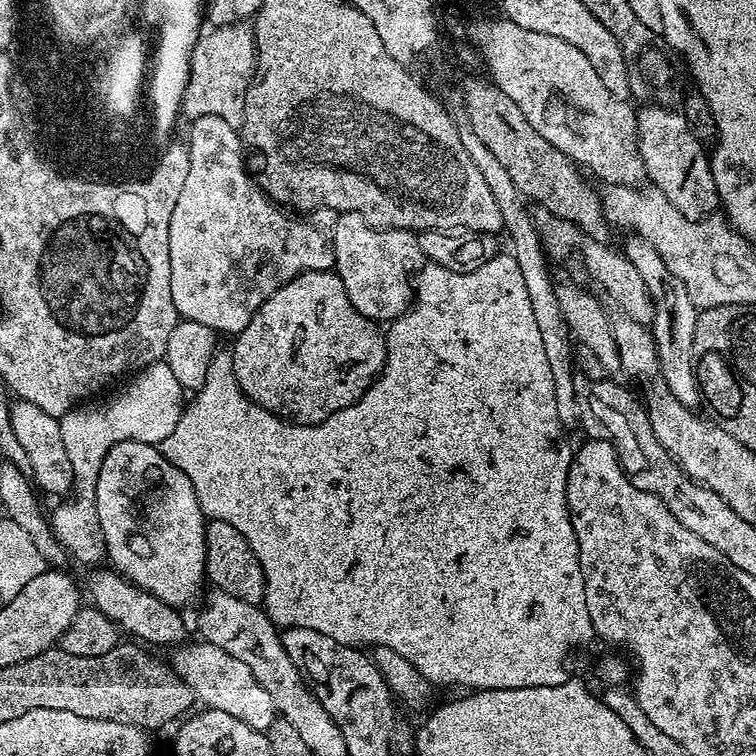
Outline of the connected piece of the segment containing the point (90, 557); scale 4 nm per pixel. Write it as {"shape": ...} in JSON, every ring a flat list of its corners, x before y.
{"shape":[[165,362,141,368,128,382,121,392,114,393,109,400,101,404,85,402,59,417,62,442,66,445,66,455,70,457,70,470,74,470,74,482,70,495,61,499,57,503,60,505,50,513,50,523,53,534,67,555,87,566,103,565,108,554,102,522,98,522,96,501,98,474,102,470,102,462,106,462,106,454,110,454,118,442,160,446,174,426,178,426,186,407,186,391]]}

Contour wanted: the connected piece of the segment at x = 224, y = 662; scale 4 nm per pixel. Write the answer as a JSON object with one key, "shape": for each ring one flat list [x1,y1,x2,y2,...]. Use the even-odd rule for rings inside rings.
{"shape":[[185,642,171,649,170,663,172,669,190,686,193,697,200,700,205,709,222,710,222,714,231,714,238,722,246,722,254,730,267,733,268,727,278,718,274,702,270,694,266,694,263,686,258,686,258,678,250,674,250,666,244,665,240,659,233,658,213,644]]}

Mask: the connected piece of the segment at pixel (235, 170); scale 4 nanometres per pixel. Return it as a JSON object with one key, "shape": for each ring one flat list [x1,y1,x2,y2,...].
{"shape":[[203,116,191,121,190,127,192,129,189,130,188,137,186,137,190,154,190,171,186,173,186,183,182,185,182,194,178,194,174,214,170,214,170,298,174,298,177,317,202,323,203,326,212,328,217,334,223,334,223,332,239,334,242,330,246,330,246,326,250,326,250,318,254,318,258,306,262,306,262,302,266,302,266,298,270,298,270,294,274,294,274,290,286,286,286,282,295,280,296,276,303,272,329,271,335,265,336,259,330,247,329,237,325,233,323,236,314,225,303,224,302,221,287,216,287,214,292,214,285,211,283,207,277,206,261,192,256,181,248,174,246,152,242,147,239,131,232,128,230,122,222,122,222,118]]}

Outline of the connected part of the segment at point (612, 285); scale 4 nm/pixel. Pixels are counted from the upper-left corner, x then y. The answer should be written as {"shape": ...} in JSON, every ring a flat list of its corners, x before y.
{"shape":[[551,214,544,216,545,220,539,221,538,229,543,249,549,257,568,256,575,248,580,248,582,262,591,278,602,288,607,298,621,311,625,319,630,319,639,324,651,325,654,318,654,302,646,290,646,282,638,275,638,270,625,259,621,251,612,249,608,244,599,244,596,240,589,240,583,232,579,232,573,224,560,220]]}

